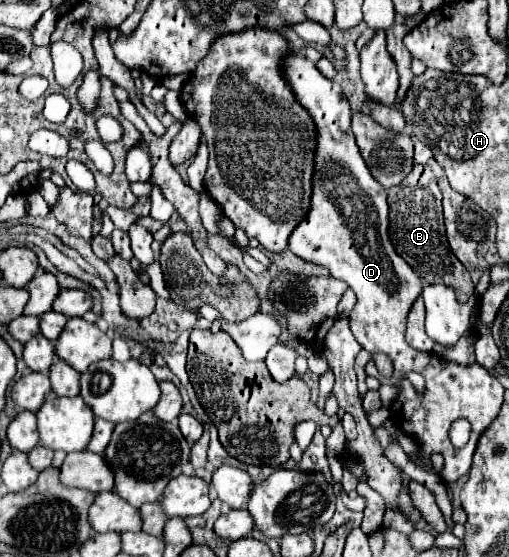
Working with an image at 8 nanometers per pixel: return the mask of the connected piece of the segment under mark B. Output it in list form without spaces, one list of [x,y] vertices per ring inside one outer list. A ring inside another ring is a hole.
[[[412,163],[412,171],[402,179],[400,185],[388,189],[388,233],[396,253],[428,283],[442,283],[456,291],[458,303],[466,303],[474,295],[474,283],[468,269],[454,257],[444,233],[442,219],[442,195],[436,183],[436,177],[428,165]]]

